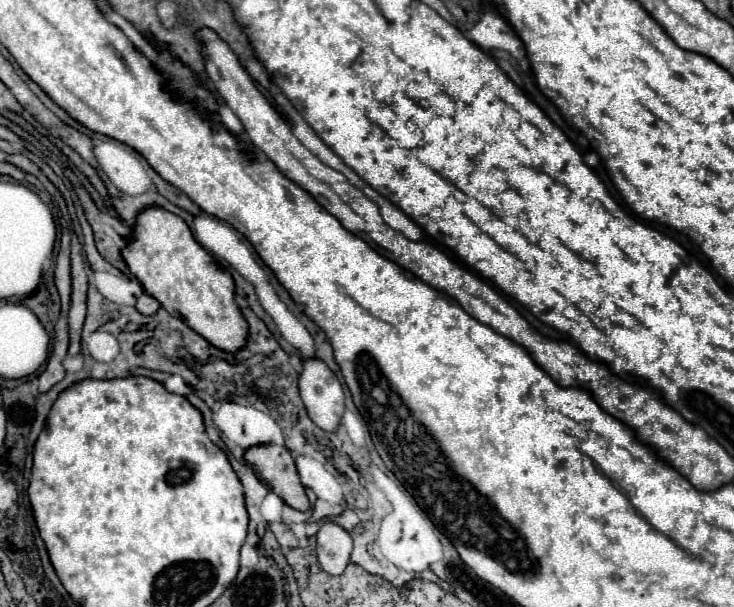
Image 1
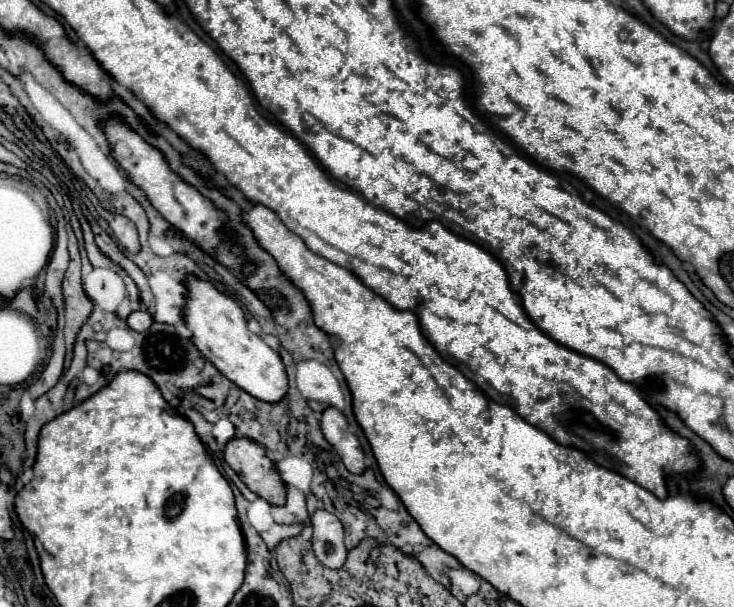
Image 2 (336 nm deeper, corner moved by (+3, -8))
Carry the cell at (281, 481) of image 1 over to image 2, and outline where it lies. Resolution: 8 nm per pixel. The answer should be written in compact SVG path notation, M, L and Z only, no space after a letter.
M233 438L225 448L225 462L241 476L251 492L269 504L283 506L287 486L281 482L267 450L249 438Z

